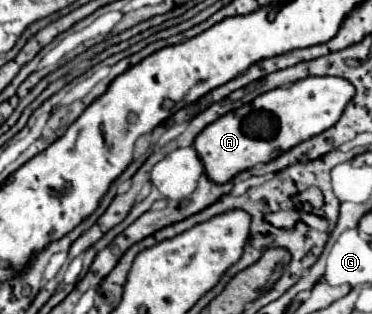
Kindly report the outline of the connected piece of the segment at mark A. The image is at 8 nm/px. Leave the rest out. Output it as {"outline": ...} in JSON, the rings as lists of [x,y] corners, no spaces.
{"outline":[[[306,77],[290,87],[262,93],[252,103],[222,115],[196,137],[194,149],[198,151],[210,181],[226,183],[234,175],[252,169],[258,163],[268,163],[294,145],[332,127],[352,97],[354,87],[342,77]]]}

